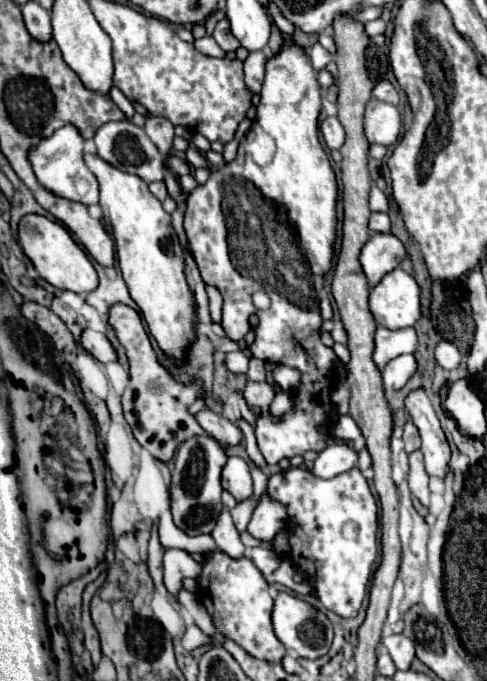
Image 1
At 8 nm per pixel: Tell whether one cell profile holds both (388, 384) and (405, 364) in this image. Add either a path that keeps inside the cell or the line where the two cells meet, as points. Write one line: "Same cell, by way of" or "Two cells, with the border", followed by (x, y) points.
Same cell, by way of (395, 375)

